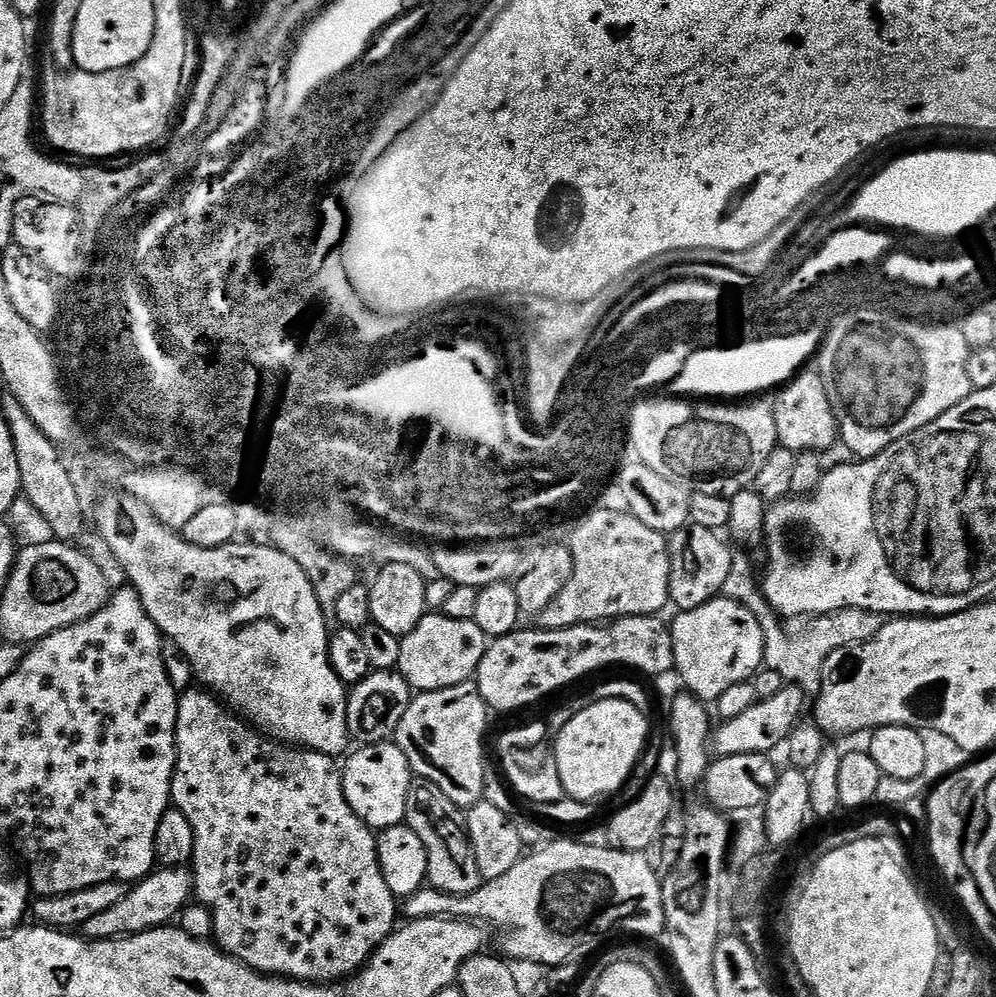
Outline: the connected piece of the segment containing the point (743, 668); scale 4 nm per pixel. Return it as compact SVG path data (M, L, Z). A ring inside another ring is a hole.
M717 598L698 606L694 610L675 613L676 621L671 621L672 649L674 650L674 672L680 675L680 680L685 684L687 691L697 700L711 702L720 700L731 688L744 684L753 679L761 671L764 663L764 639L762 626L758 626L758 618L746 610L736 600Z

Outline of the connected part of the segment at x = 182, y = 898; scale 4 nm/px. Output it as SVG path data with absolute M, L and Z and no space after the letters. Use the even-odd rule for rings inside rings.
M187 867L165 868L153 871L135 886L110 910L94 914L90 922L82 926L82 932L89 940L115 940L125 936L134 936L138 932L149 932L151 928L163 928L179 917L184 905L194 896L191 871Z

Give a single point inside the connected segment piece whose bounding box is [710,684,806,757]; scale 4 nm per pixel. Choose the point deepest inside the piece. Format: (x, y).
(763, 726)

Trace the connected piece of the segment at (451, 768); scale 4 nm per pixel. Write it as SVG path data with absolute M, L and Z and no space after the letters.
M469 682L450 686L446 690L421 692L413 695L406 714L402 714L402 722L398 722L398 730L394 742L406 754L413 773L421 780L434 782L450 802L454 802L461 810L473 808L485 799L484 792L484 731L488 728L490 709L480 696L475 683Z

